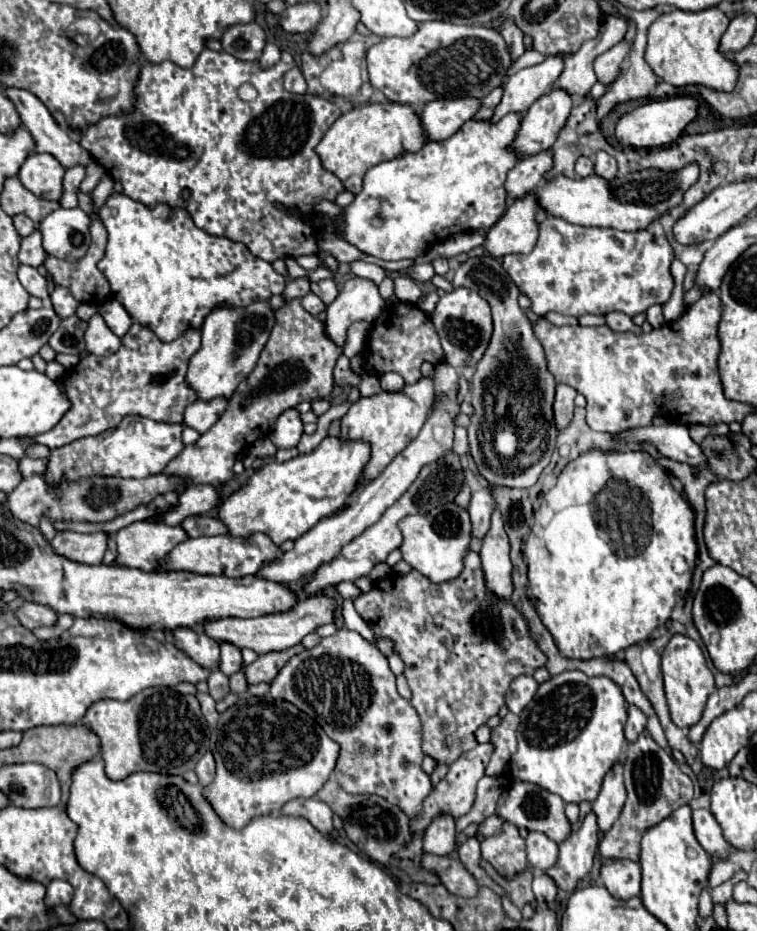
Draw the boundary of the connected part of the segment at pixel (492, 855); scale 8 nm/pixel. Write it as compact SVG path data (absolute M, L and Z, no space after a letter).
M503 821L499 835L485 837L481 841L481 857L499 873L521 873L527 867L525 839L519 835L513 823Z

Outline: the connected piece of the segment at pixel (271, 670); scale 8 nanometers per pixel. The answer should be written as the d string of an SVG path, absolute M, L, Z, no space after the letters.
M295 645L291 649L285 649L283 653L265 653L265 655L259 655L257 661L253 661L251 665L245 667L245 679L249 685L253 683L271 683L275 677L277 677L277 671L297 653L301 653L303 647L301 645Z

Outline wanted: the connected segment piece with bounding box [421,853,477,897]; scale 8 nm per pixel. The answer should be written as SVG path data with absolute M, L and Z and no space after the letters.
M423 853L421 867L425 871L429 871L429 873L435 873L451 895L475 897L475 893L477 893L477 881L463 867L463 863L457 857L437 857L437 855Z

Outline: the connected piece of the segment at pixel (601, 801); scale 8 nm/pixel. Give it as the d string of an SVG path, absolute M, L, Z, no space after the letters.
M617 763L603 779L603 787L599 797L591 803L593 805L593 813L597 817L597 827L599 831L609 831L611 825L617 821L623 803L627 799L625 793L625 785L623 785L623 767L621 763Z

